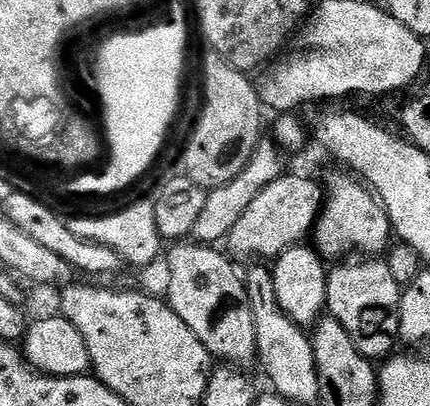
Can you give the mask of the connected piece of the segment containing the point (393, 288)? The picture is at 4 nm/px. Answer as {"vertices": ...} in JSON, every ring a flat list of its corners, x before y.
{"vertices":[[355,257,348,263,348,267,335,265,328,270,326,310,330,318,345,325,345,333,353,337,353,345,363,356,372,361,386,360,396,350,399,339,401,284,393,281,393,273,382,258]]}

